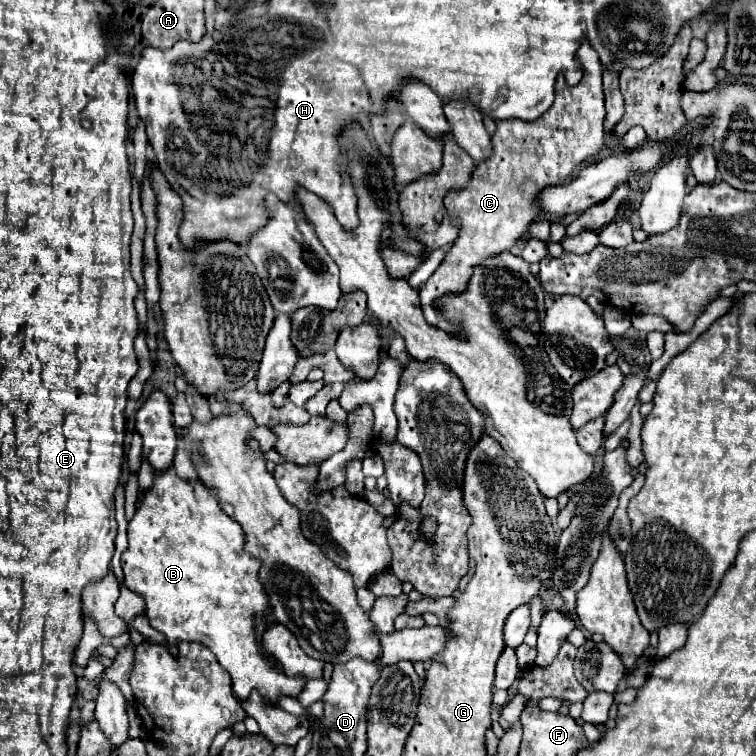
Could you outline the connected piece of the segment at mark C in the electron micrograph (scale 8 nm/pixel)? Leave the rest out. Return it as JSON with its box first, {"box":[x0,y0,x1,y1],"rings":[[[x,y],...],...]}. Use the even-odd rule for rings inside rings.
{"box":[420,39,604,333],"rings":[[[588,39],[582,41],[578,49],[578,63],[584,69],[584,75],[580,83],[568,85],[564,77],[556,79],[556,99],[552,107],[540,115],[536,121],[522,121],[522,119],[506,119],[506,121],[496,121],[496,133],[492,135],[492,155],[478,163],[472,171],[472,177],[464,189],[454,189],[446,195],[444,205],[452,217],[458,217],[462,221],[460,225],[460,235],[454,241],[452,249],[446,253],[444,261],[440,267],[434,271],[434,275],[420,287],[420,303],[424,317],[430,325],[438,325],[440,329],[452,333],[452,327],[436,315],[434,301],[440,299],[440,295],[446,293],[460,293],[464,291],[472,267],[480,265],[488,255],[496,255],[500,251],[510,251],[514,247],[514,241],[520,239],[526,233],[526,227],[530,221],[540,219],[540,211],[532,209],[532,201],[536,193],[548,185],[562,185],[574,171],[576,165],[580,165],[586,157],[592,157],[594,153],[600,151],[604,143],[604,87],[602,87],[602,63],[598,53],[592,49]]]}

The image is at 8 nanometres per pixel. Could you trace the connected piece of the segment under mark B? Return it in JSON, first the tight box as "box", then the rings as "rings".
{"box":[122,467,306,705],"rings":[[[174,467],[158,471],[152,487],[142,491],[136,501],[136,513],[128,525],[128,549],[122,553],[124,585],[146,601],[146,617],[154,629],[166,635],[172,653],[176,653],[178,641],[200,641],[230,673],[232,689],[240,699],[246,699],[252,689],[258,689],[260,695],[276,705],[278,695],[296,697],[306,681],[288,679],[282,673],[282,667],[276,665],[266,651],[260,653],[260,643],[256,643],[256,625],[260,623],[262,627],[266,623],[264,615],[270,605],[258,579],[260,563],[244,551],[242,535],[242,527],[220,509],[216,491],[204,487],[200,479],[180,479]]]}

